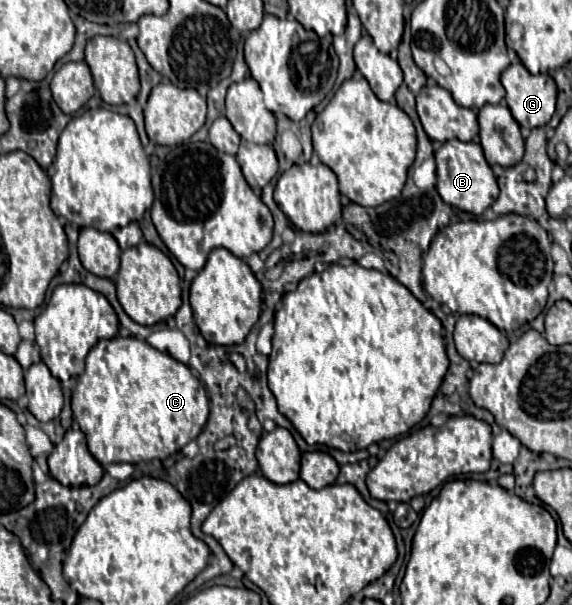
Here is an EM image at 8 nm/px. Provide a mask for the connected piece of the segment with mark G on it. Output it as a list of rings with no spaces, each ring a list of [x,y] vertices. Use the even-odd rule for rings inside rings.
[[[514,61],[502,73],[502,85],[506,89],[506,103],[512,117],[520,127],[542,127],[546,125],[556,109],[556,83],[550,75],[532,75],[528,69]]]

